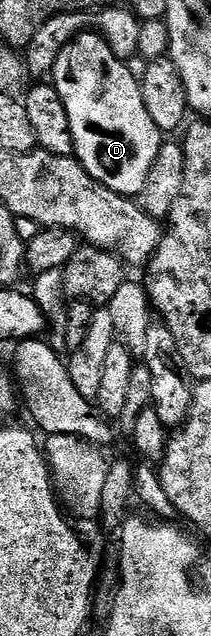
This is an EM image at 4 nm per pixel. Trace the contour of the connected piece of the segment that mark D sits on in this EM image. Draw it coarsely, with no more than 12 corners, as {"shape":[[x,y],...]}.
{"shape":[[102,35],[61,49],[74,158],[137,197],[161,133]]}

